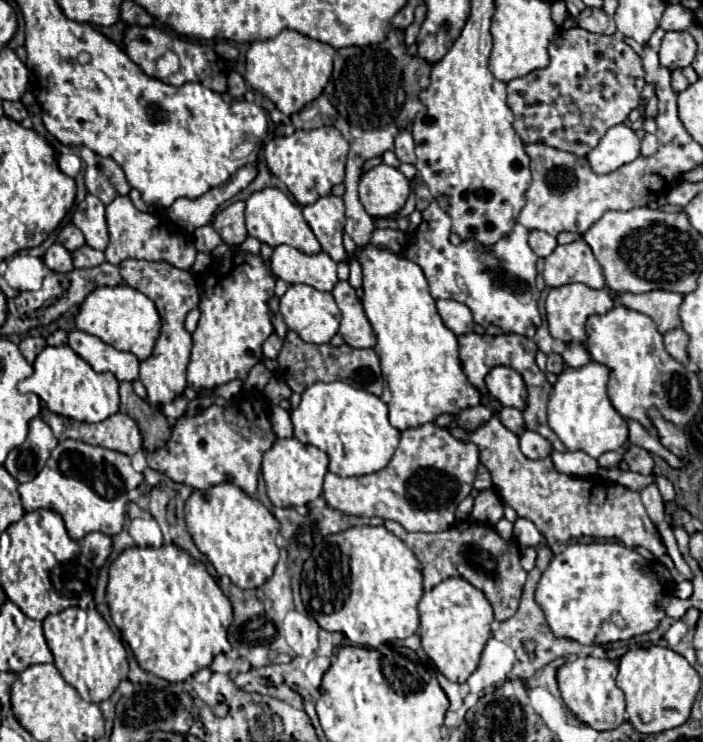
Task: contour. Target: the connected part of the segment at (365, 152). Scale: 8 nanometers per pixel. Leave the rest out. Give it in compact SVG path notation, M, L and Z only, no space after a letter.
M391 29L387 39L383 41L383 49L381 45L369 45L365 47L365 57L363 47L337 49L335 69L325 89L325 101L335 107L335 111L331 113L333 119L331 125L337 127L349 141L349 159L346 163L345 195L343 195L347 207L345 233L351 235L357 247L369 243L371 233L375 231L375 223L367 215L357 195L359 169L367 159L391 151L397 131L403 131L407 125L413 123L417 111L421 109L419 93L429 85L429 73L431 65L427 65L419 57L407 55L407 49L403 45L403 31Z

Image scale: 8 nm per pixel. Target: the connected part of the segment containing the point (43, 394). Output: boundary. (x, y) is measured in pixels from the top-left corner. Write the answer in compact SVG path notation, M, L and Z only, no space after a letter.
M69 345L61 347L45 347L35 363L35 373L19 385L21 393L35 393L51 413L85 421L99 423L119 411L119 381L113 373L95 373L91 365L79 357Z

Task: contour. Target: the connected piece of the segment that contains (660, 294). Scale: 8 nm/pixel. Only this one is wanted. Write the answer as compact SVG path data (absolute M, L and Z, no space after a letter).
M649 291L649 293L641 293L641 295L635 295L635 293L623 293L619 297L619 303L627 309L633 309L633 311L639 311L639 313L645 313L649 315L661 333L669 331L669 329L675 329L681 325L681 319L679 319L679 307L683 303L683 297L673 293L673 291Z

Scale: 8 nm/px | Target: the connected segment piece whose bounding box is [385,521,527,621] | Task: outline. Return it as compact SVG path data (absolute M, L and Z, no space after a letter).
M385 521L385 527L407 547L411 547L415 557L421 561L425 591L433 589L447 577L463 577L473 587L485 593L485 597L493 605L497 621L513 617L527 573L519 563L519 547L501 539L493 527L485 527L479 523L459 523L457 527L441 533L409 533L397 521Z

